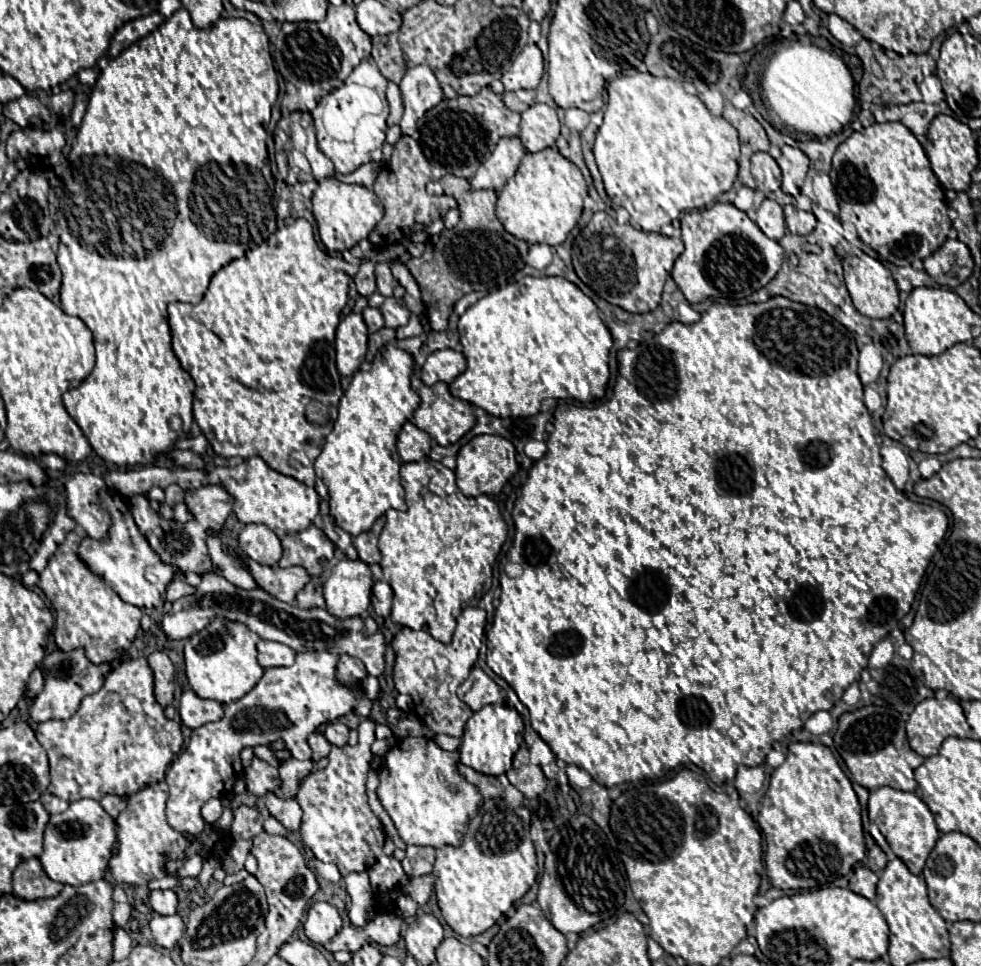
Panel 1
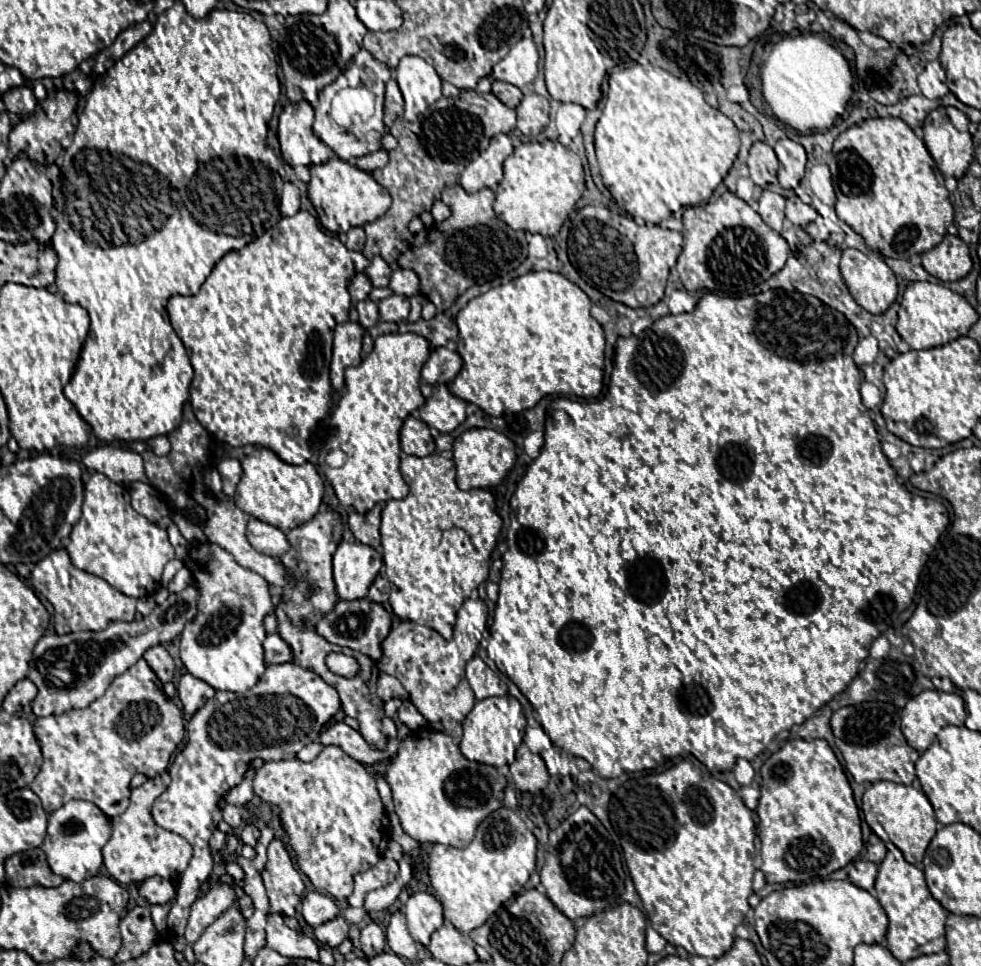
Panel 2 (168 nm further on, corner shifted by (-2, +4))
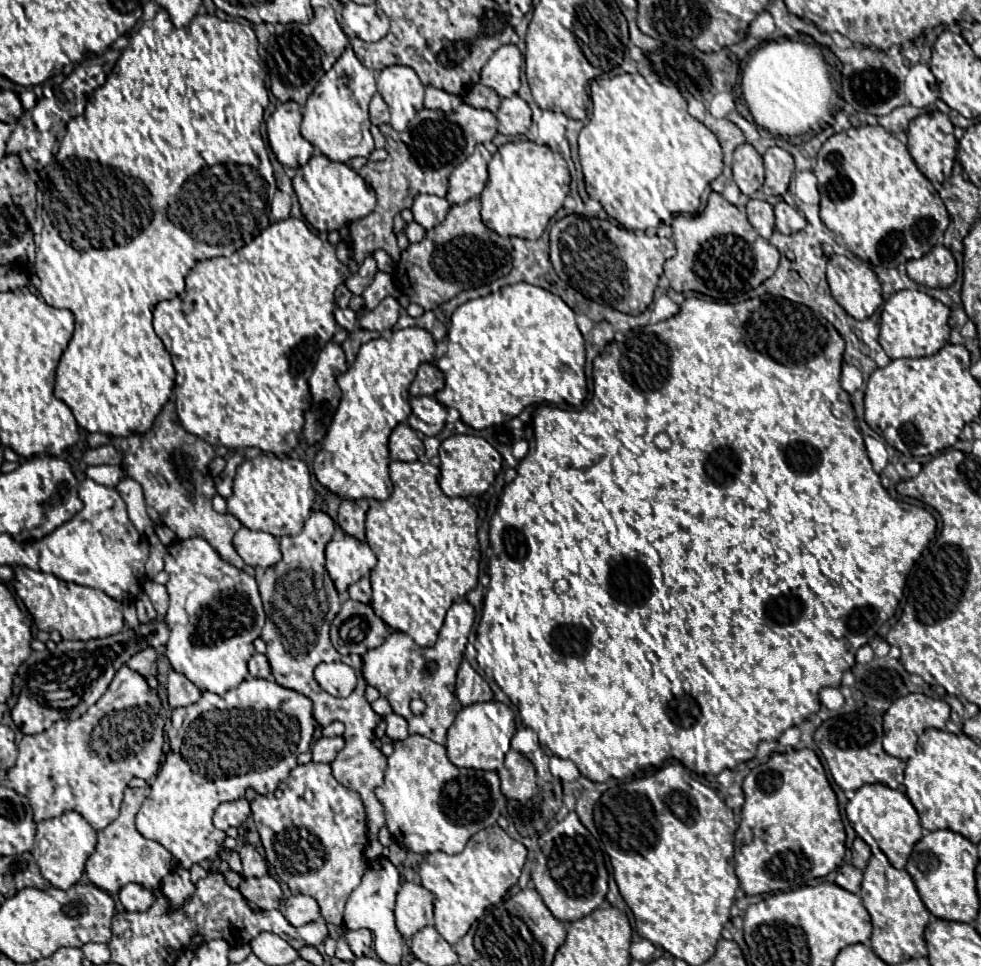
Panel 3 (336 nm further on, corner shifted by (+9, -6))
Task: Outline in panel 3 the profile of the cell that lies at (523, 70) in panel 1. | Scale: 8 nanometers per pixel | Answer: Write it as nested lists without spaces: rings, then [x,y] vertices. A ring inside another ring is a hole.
[[[516,45],[500,47],[486,67],[482,67],[480,83],[494,89],[500,97],[510,97],[520,89],[520,73],[522,73],[522,53]]]

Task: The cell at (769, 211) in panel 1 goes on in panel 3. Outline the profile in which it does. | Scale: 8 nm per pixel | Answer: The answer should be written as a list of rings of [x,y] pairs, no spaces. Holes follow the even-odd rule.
[[[750,199],[746,205],[748,211],[748,221],[750,225],[764,237],[770,239],[772,231],[774,231],[774,211],[772,205],[768,201],[758,201],[758,199]]]

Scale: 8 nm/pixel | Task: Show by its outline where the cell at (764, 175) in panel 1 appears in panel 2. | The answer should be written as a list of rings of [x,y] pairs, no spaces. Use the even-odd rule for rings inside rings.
[[[757,141],[751,145],[749,157],[747,157],[747,167],[749,167],[749,175],[755,181],[755,185],[759,185],[761,189],[783,193],[783,189],[779,187],[779,181],[777,181],[779,161],[777,161],[775,151],[767,143]]]

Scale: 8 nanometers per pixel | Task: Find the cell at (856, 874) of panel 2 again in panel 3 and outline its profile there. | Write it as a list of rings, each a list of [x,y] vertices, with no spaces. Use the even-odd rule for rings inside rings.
[[[842,865],[842,867],[838,869],[836,885],[840,885],[842,889],[846,889],[846,891],[858,895],[860,883],[862,883],[862,871],[856,869],[854,865]]]

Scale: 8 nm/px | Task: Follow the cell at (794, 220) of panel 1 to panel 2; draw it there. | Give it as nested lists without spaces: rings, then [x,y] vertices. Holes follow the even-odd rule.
[[[791,195],[791,197],[787,197],[785,215],[787,215],[787,219],[789,219],[793,225],[805,227],[807,223],[815,221],[817,211],[815,211],[811,205],[805,205],[797,195]]]

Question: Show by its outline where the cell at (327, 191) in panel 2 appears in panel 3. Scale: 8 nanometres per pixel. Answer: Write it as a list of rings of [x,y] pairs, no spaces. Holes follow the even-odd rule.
[[[316,153],[304,167],[298,167],[292,183],[306,221],[318,233],[340,231],[342,227],[358,219],[364,219],[376,207],[374,189],[354,169],[350,169],[344,163],[334,163],[326,159],[322,153]]]

